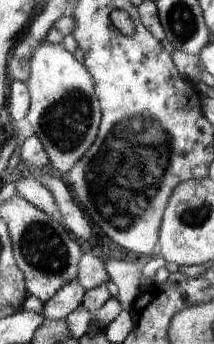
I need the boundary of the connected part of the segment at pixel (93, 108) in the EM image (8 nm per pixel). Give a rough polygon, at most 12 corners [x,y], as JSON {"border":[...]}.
{"border":[[46,39],[33,50],[27,121],[63,177],[95,143],[87,68]]}

